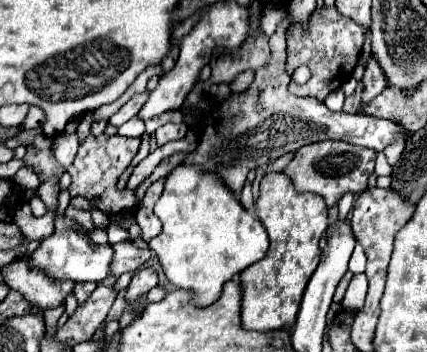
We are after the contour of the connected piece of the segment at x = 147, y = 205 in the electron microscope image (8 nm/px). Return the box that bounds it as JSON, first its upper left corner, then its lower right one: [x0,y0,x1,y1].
[136,178,164,242]

